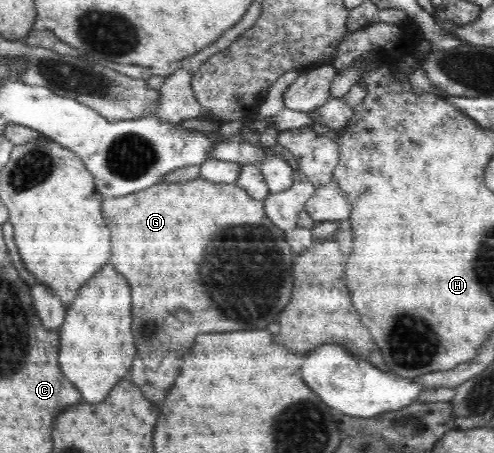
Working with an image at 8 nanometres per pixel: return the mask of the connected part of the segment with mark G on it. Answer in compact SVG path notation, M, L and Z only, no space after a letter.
M202 177L189 181L161 181L151 185L151 188L145 188L139 192L132 192L125 196L106 197L102 204L102 214L111 230L111 244L113 244L111 264L115 264L115 268L119 268L119 272L123 272L123 276L127 276L127 280L131 280L133 312L135 312L132 334L135 336L135 346L137 346L136 356L141 356L141 358L155 356L157 358L159 352L171 352L171 348L175 350L175 354L185 352L187 348L191 348L195 336L205 334L205 332L265 328L271 322L275 322L277 314L287 306L287 300L291 300L293 254L291 254L291 246L283 238L284 231L281 228L275 228L275 225L267 218L262 200L257 200L235 183L219 183L205 180Z

